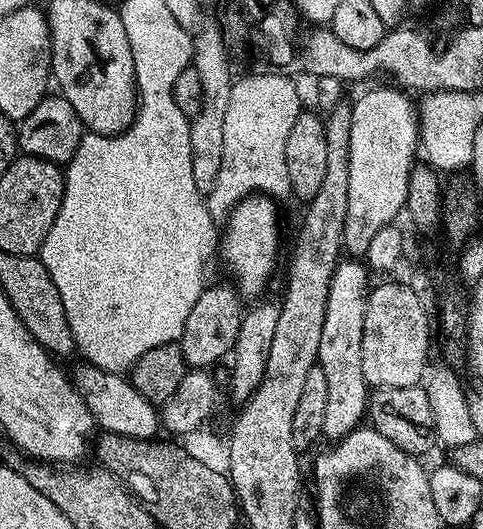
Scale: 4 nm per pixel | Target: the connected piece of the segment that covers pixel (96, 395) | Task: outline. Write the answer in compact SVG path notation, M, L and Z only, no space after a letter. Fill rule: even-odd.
M82 363L82 366L72 373L72 380L88 411L94 416L94 424L99 430L141 441L149 441L159 436L159 410L148 399L144 399L144 395L140 395L140 391L136 391L134 384L123 374L110 373L95 365Z

